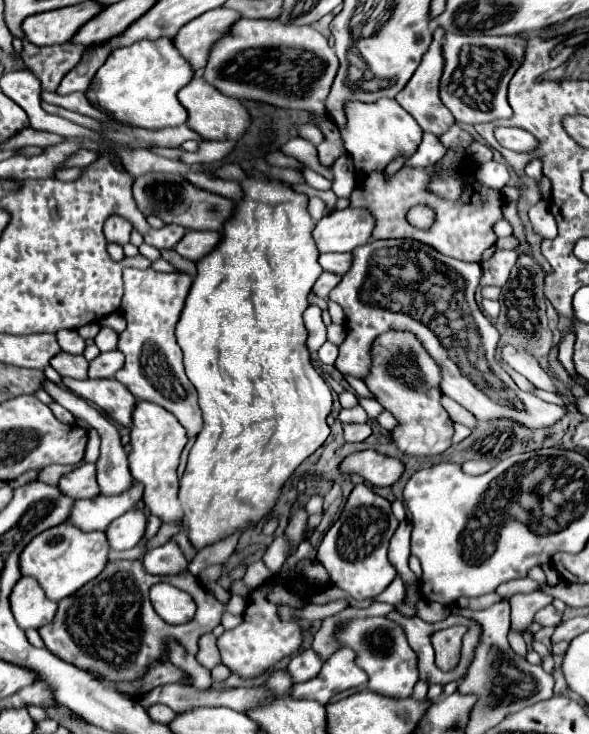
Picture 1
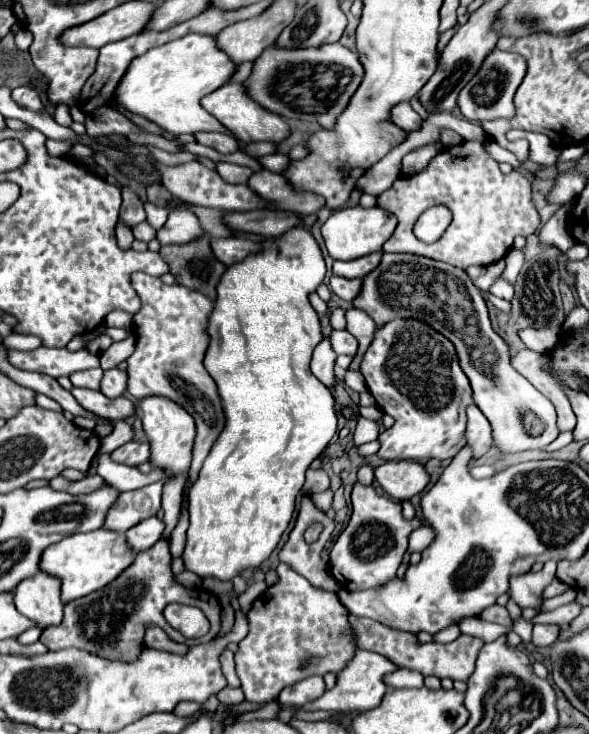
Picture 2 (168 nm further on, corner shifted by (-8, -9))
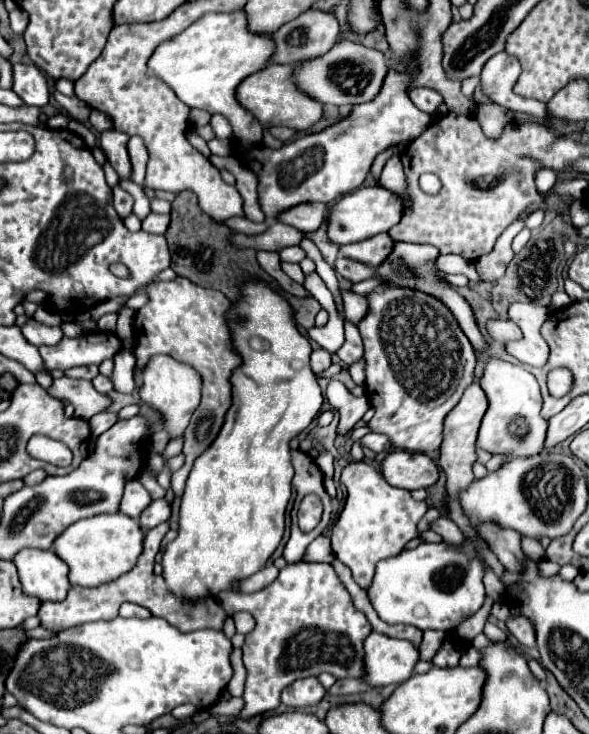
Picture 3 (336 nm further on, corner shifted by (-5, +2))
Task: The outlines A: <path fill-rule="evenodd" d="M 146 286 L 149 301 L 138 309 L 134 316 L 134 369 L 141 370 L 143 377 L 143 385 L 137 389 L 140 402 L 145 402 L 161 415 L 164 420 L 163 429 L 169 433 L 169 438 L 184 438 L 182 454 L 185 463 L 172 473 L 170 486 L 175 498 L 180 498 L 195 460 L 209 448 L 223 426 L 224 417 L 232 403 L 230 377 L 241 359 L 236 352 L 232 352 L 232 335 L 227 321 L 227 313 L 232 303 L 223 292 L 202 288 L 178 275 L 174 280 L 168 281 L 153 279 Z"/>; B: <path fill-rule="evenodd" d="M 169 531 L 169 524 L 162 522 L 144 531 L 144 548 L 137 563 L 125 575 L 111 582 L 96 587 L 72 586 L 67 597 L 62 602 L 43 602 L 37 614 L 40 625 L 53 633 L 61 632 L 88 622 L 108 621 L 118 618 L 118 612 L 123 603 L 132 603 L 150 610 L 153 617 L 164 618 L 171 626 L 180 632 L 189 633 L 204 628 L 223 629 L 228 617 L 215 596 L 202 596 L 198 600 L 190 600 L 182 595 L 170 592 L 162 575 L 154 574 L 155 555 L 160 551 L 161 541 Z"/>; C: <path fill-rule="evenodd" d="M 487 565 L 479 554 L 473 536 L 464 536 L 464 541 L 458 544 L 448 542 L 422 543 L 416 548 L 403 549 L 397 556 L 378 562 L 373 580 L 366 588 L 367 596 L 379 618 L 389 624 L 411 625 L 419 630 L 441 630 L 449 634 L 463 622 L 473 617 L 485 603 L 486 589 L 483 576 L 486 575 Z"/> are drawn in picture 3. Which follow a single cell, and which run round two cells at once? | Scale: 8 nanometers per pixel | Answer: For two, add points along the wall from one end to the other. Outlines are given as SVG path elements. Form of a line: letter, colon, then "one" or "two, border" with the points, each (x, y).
A: two, border (142, 371), (157, 354), (167, 354), (196, 371), (201, 383), (201, 397), (183, 436)
B: one
C: one

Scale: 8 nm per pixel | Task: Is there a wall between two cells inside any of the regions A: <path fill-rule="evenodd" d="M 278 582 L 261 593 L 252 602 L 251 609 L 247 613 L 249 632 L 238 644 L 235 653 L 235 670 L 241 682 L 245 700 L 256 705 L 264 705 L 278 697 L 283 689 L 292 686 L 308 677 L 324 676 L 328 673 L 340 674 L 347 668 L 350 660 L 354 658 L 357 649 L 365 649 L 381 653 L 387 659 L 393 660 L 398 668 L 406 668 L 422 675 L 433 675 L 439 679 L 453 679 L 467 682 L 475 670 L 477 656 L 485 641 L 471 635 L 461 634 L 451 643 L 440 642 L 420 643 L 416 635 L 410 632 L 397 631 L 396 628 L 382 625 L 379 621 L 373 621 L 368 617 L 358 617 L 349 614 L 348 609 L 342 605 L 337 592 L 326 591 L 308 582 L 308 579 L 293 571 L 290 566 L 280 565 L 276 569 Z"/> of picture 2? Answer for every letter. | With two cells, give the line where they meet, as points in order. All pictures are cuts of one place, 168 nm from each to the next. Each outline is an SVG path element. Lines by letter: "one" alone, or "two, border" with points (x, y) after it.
A: two, border (349, 614), (348, 619), (356, 639), (357, 648)

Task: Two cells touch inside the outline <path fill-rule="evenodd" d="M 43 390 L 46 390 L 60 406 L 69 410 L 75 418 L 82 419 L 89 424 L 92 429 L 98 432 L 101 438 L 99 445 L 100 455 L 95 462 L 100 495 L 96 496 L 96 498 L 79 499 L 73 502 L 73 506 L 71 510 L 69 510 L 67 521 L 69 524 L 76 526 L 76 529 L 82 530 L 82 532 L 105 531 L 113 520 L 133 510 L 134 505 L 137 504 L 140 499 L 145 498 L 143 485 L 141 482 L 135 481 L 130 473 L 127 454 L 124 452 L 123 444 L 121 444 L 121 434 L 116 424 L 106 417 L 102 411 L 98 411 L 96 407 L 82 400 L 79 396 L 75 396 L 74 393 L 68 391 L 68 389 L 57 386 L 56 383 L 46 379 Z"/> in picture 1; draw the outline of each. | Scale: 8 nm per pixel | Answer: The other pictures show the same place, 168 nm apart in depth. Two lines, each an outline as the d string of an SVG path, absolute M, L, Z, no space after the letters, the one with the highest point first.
M46 379L43 385L43 390L46 390L53 400L58 402L60 406L69 410L75 418L84 420L89 424L92 429L95 429L98 432L98 435L101 438L101 443L99 445L100 455L95 462L95 470L97 476L97 484L100 487L101 496L114 496L123 494L132 488L134 485L135 479L130 473L127 454L124 452L123 444L121 444L121 434L117 429L115 423L113 423L102 411L98 409L85 400L82 400L79 396L75 396L74 393L68 391L68 389L57 386L56 383L51 382Z
M135 481L123 494L76 500L67 521L82 532L105 531L113 520L133 510L134 505L145 498L144 493L141 482Z

